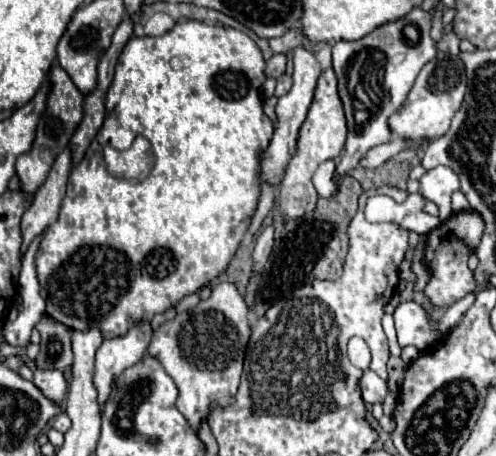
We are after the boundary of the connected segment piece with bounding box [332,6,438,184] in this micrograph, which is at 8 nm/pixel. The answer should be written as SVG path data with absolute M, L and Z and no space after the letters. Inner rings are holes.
M416 6L404 18L382 24L360 40L340 40L332 46L332 66L338 76L338 92L348 120L348 138L344 148L346 154L336 164L336 184L340 184L340 180L358 166L358 160L372 146L390 140L392 134L386 124L388 116L392 116L402 106L414 78L438 52L434 40L430 38L430 26L430 14Z

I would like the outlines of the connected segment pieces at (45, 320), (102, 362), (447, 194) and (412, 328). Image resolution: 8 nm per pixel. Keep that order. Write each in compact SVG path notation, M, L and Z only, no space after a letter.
M44 314L36 326L40 332L40 354L36 358L38 366L42 368L58 368L62 372L70 370L72 366L72 330L62 326L62 322Z
M150 320L134 322L130 330L118 338L108 338L102 342L96 354L94 386L98 390L98 402L104 406L116 378L134 362L140 362L148 350L152 338Z
M436 166L420 178L420 194L426 200L432 200L434 204L438 204L440 222L446 222L452 216L450 198L456 190L460 190L460 178L448 166Z
M414 300L398 304L394 322L400 346L416 346L418 350L426 350L430 344L440 340L436 322L432 322L426 308Z

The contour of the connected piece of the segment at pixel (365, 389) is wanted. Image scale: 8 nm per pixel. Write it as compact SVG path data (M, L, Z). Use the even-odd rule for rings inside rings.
M372 370L364 372L364 376L360 380L360 388L362 388L362 398L366 404L382 402L386 398L386 392L388 392L388 384Z

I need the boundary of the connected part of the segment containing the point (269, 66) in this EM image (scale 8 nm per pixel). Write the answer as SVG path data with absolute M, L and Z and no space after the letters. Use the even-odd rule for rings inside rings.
M274 54L268 62L266 62L266 70L264 74L268 78L278 78L286 72L286 56L284 54Z

